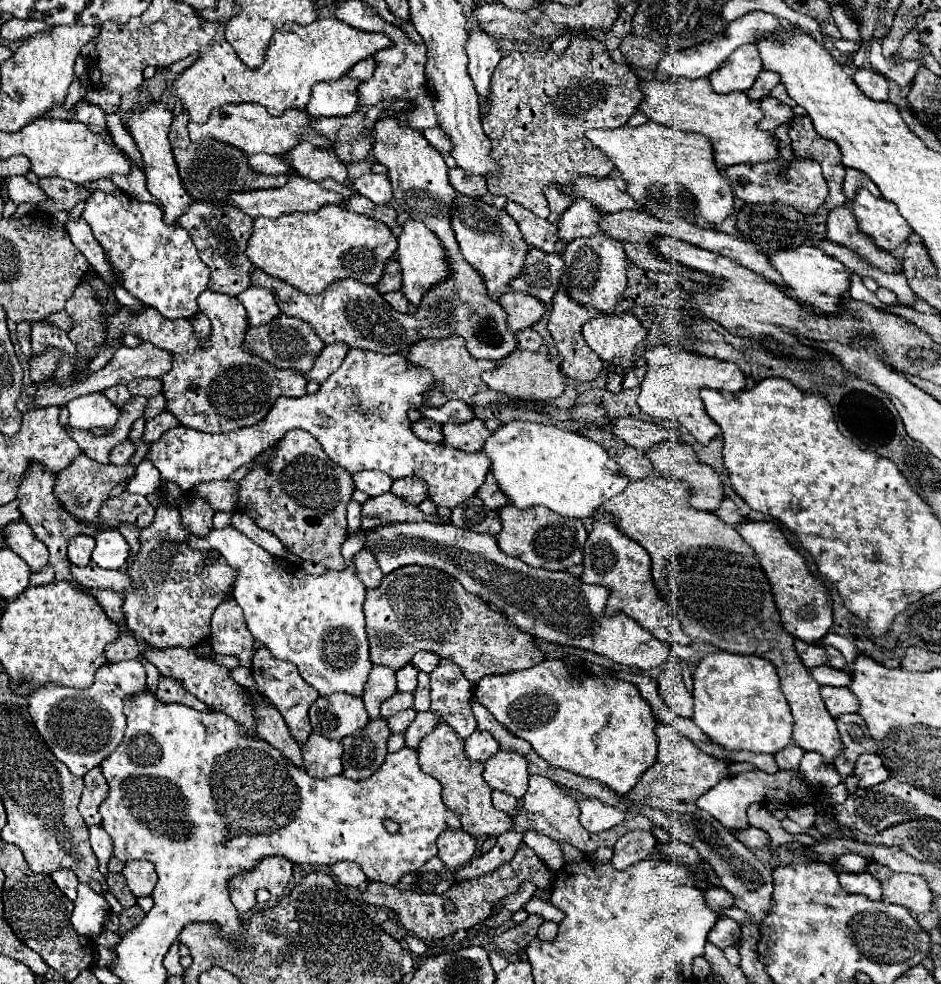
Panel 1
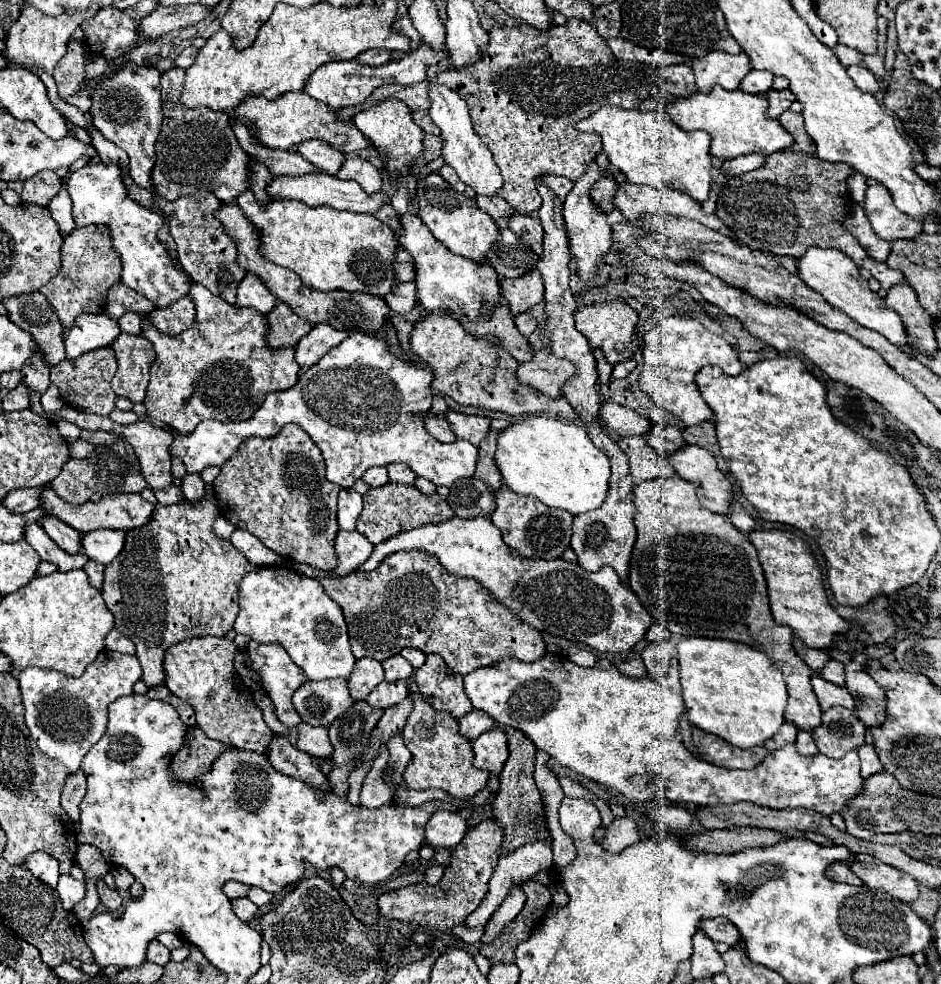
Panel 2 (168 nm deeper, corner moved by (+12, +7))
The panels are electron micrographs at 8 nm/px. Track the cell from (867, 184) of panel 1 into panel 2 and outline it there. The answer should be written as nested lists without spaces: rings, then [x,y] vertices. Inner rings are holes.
[[[853,174],[853,176],[849,176],[847,186],[849,186],[851,198],[861,204],[861,202],[863,202],[863,194],[865,194],[865,190],[867,190],[867,178],[861,176],[861,174]]]

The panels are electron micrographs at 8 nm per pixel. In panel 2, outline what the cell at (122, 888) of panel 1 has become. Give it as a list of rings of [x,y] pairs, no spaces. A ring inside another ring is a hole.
[[[103,878],[97,880],[97,892],[99,892],[99,896],[101,896],[101,904],[105,904],[109,910],[117,910],[117,908],[121,906],[121,896],[119,896],[119,892],[113,890],[113,888],[109,888]]]

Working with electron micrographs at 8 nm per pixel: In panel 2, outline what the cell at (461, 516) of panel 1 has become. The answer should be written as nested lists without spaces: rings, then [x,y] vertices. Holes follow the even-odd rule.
[[[461,478],[449,488],[447,504],[459,518],[477,518],[491,516],[495,510],[495,498],[485,486],[475,478]]]

